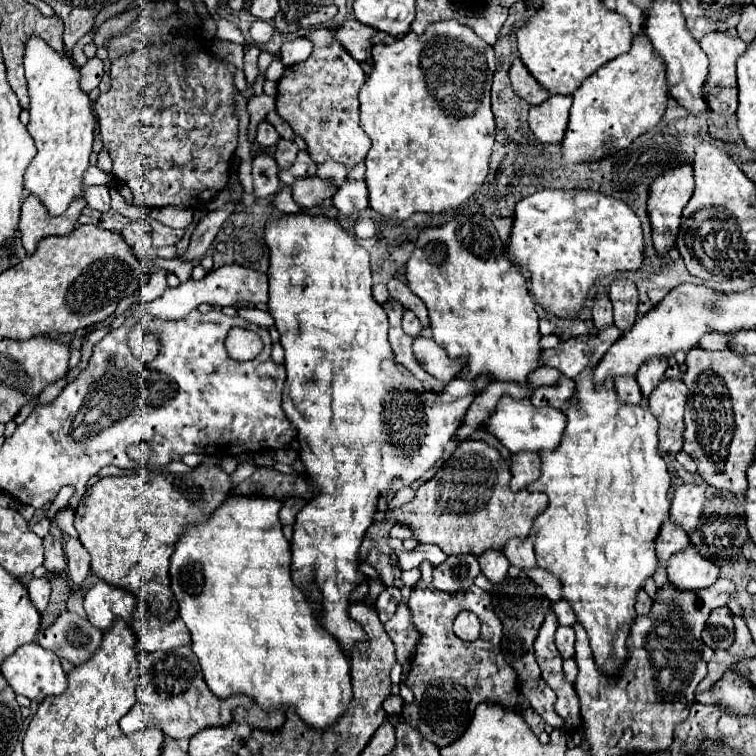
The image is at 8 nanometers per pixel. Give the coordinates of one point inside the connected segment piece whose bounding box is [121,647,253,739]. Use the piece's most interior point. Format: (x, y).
(171, 693)

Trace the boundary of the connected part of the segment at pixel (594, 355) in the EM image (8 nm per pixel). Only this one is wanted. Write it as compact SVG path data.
M611 325L607 329L597 331L597 335L591 333L567 339L559 347L543 351L543 365L553 367L573 379L585 367L595 367L599 363L599 357L603 357L603 353L607 353L607 349L611 347L611 341L617 341L619 337L623 337L623 333L625 331Z

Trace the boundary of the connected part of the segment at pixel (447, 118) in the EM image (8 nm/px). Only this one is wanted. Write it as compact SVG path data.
M437 21L425 29L423 35L417 35L413 31L405 33L391 45L375 45L371 51L373 57L373 69L367 75L361 91L359 91L359 101L361 101L361 129L369 135L371 139L371 149L365 157L367 173L365 181L369 187L369 205L385 215L393 217L397 221L403 221L411 217L413 213L441 213L445 209L457 209L461 203L465 203L485 181L489 173L489 157L493 151L493 141L495 141L495 119L489 103L489 91L491 91L491 81L495 73L495 53L493 47L487 45L481 37L473 33L473 29L461 25L459 21Z

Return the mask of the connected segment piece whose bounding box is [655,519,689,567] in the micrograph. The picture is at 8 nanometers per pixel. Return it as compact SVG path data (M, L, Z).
M667 519L663 523L663 529L659 529L659 537L655 539L655 545L657 545L657 559L661 561L663 567L667 567L667 561L673 553L689 547L689 537L679 525Z

